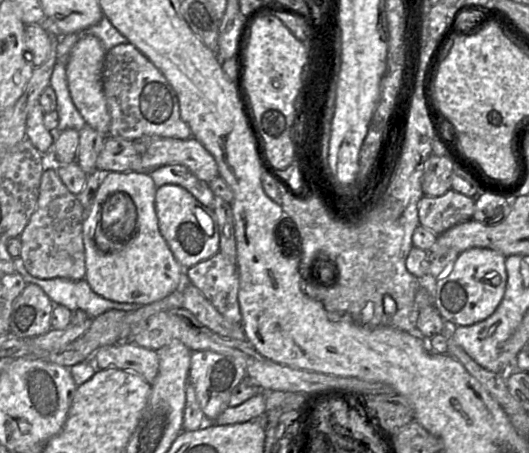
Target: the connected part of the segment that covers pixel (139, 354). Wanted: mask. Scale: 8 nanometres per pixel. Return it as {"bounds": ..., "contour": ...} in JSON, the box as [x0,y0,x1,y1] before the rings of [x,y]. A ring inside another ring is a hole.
{"bounds":[89,341,158,385],"contour":[[[123,341],[99,348],[89,359],[97,369],[116,368],[140,375],[150,385],[158,373],[156,351]]]}

